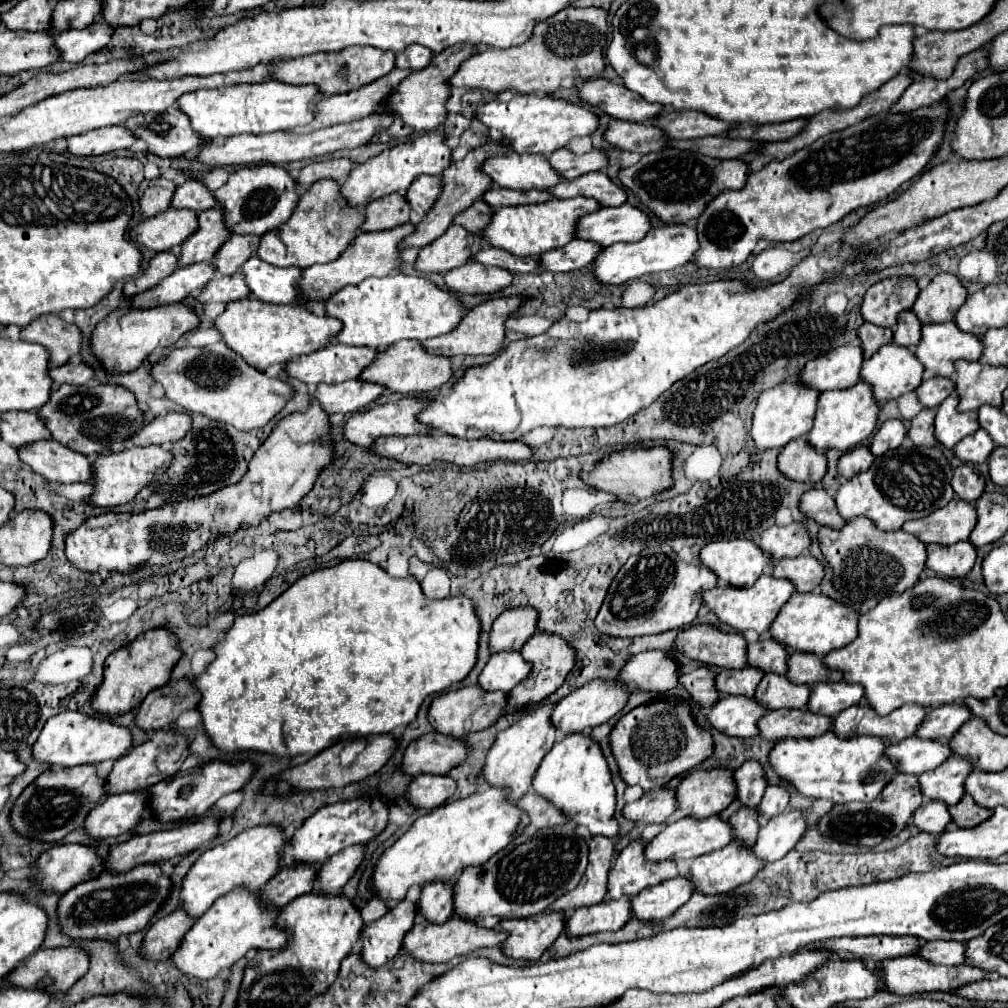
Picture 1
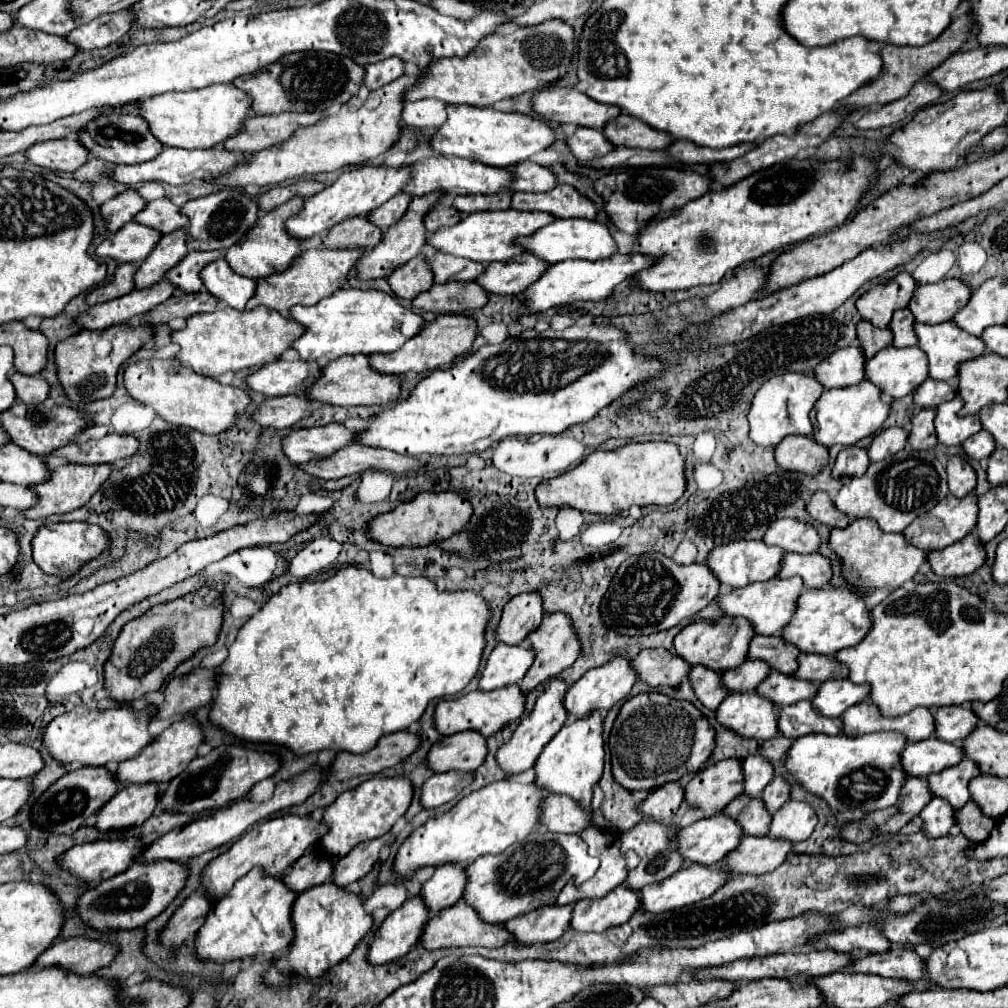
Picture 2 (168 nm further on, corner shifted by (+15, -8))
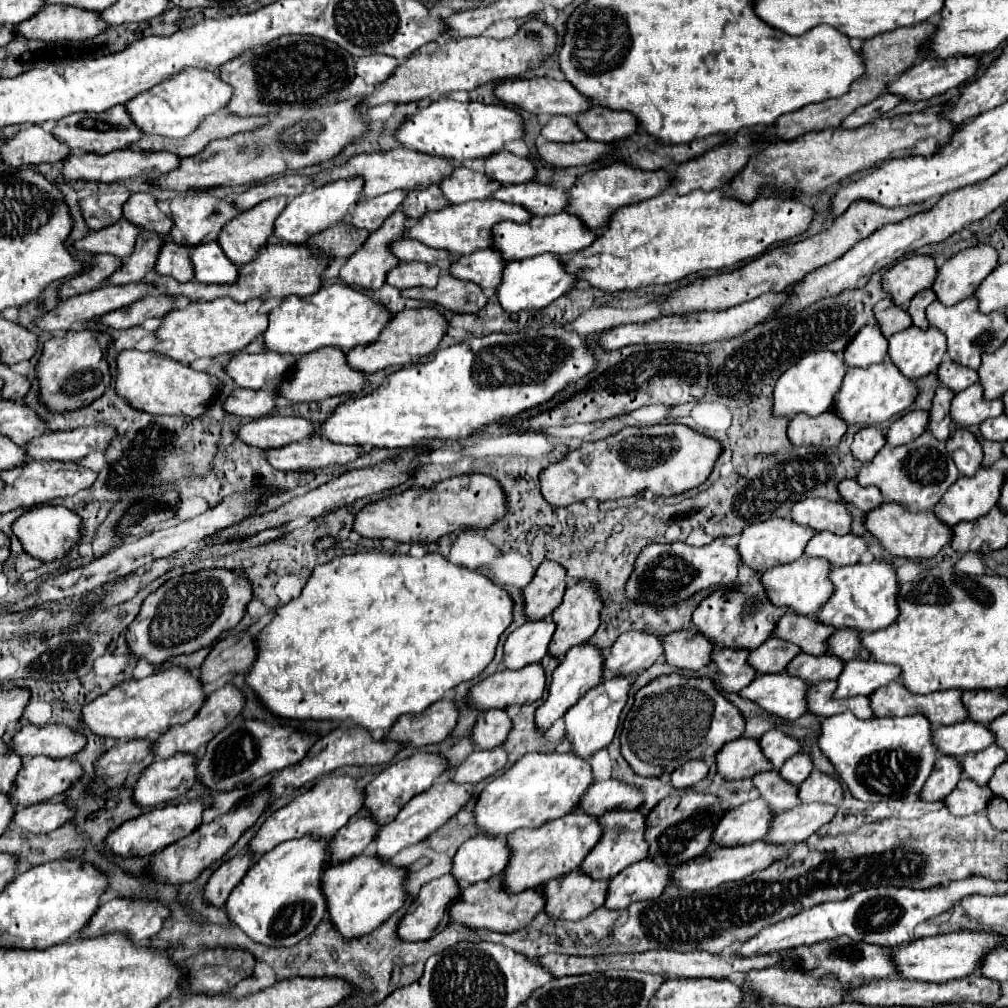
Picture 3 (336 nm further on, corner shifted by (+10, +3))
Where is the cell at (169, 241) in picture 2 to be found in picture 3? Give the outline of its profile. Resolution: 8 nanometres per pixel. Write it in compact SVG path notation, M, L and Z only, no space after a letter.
M140 231L134 251L130 257L122 261L122 267L114 271L106 283L114 285L114 281L124 281L124 283L140 283L148 271L154 269L154 255L158 255L158 247L162 247L164 237L154 235L152 231Z

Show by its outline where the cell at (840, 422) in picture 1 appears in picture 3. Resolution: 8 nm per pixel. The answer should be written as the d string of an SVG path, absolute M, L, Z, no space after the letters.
M876 363L866 369L852 367L846 371L846 379L842 383L842 391L834 403L834 411L846 423L860 423L860 425L880 425L886 419L904 413L916 401L920 389L914 381L902 375L902 371L892 363Z

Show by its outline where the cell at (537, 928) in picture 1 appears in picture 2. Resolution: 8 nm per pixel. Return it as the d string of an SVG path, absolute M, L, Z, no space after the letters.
M541 906L533 914L513 918L505 928L513 934L517 946L533 946L557 940L567 928L573 906Z

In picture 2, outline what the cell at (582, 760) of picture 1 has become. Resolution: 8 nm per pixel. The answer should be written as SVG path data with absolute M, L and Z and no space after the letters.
M593 714L593 718L585 718L581 722L565 724L553 738L551 742L543 748L535 762L535 784L549 792L549 794L561 794L573 798L583 812L591 816L593 828L597 830L611 830L609 820L605 820L601 814L597 814L591 806L593 798L593 788L601 780L603 774L603 714Z

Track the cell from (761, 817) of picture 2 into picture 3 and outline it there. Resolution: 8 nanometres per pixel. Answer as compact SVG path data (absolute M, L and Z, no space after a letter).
M778 771L754 775L754 787L760 791L760 797L770 803L772 809L790 809L800 803L798 785L784 781Z

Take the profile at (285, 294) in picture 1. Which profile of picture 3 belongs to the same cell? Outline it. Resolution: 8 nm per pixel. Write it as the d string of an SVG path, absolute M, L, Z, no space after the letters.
M216 241L192 247L190 261L194 267L194 279L200 283L234 283L238 275L236 265L226 259Z

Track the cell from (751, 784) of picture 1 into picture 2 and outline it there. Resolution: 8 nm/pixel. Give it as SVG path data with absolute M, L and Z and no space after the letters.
M757 756L745 758L741 768L743 768L743 778L745 778L743 794L749 798L757 798L761 790L771 782L773 768L769 766L769 762L765 762L765 758L757 758Z

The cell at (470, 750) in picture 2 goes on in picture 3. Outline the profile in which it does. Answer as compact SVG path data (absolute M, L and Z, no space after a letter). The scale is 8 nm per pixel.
M490 709L478 717L472 729L472 739L478 749L494 749L506 741L510 729L512 721L508 713L504 709Z

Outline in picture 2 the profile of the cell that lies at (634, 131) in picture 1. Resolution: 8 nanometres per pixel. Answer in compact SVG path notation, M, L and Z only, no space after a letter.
M579 128L573 136L569 136L569 148L577 160L587 162L593 158L601 158L615 150L615 146L607 140L607 136L593 128Z

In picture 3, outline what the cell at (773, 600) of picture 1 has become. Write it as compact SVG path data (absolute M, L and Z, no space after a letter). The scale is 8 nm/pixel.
M804 555L796 563L778 565L774 569L764 571L762 583L764 583L766 593L774 605L786 605L792 611L798 611L800 615L818 615L822 605L834 593L834 585L830 581L830 571L832 571L832 565L828 559Z

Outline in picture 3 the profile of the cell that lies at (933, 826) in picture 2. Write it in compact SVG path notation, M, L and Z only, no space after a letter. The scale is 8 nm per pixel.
M964 777L956 785L956 789L944 799L944 805L952 815L964 817L964 815L982 811L992 797L994 797L994 793L990 791L990 787L980 787L972 779Z

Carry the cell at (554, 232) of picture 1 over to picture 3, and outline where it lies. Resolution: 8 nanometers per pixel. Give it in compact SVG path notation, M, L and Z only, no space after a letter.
M496 199L466 201L462 205L448 205L440 211L430 211L430 213L422 215L416 223L412 223L410 227L404 229L404 237L416 239L434 249L450 251L452 255L460 257L460 255L468 255L468 253L474 253L480 249L488 249L490 239L492 239L492 227L496 223L500 223L500 221L526 223L530 217L532 215L528 211L524 211L522 207L518 207L514 203L502 203Z

